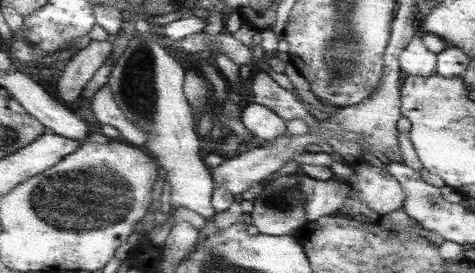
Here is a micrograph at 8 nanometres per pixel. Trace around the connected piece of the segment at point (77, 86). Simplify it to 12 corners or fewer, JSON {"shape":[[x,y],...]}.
{"shape":[[111,40],[71,53],[57,99],[74,109],[86,83],[111,57]]}

